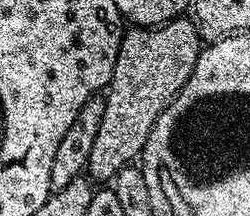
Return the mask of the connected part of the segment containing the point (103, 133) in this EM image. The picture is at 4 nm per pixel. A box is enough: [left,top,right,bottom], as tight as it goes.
[86,18,203,181]

